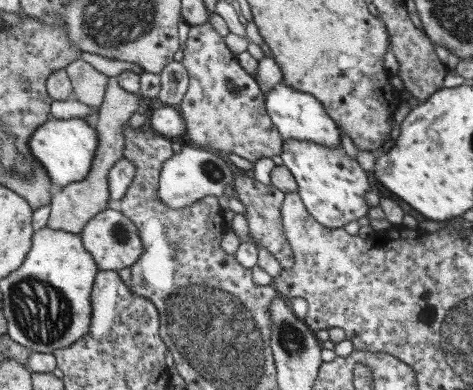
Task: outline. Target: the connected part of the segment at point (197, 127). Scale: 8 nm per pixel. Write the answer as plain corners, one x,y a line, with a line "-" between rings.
211,24
190,26
180,63
187,69
189,75
188,89
178,106
185,119
185,138
188,143
218,152
223,156
227,156
227,153
235,154
252,164
263,158
272,159
273,156
281,155
283,140
266,111
264,92
257,80
239,64
237,55
225,45
224,37
215,31

